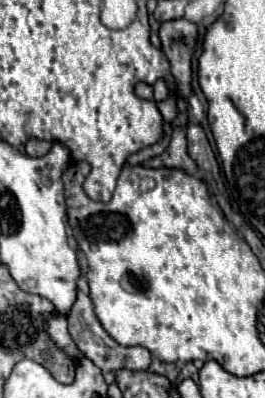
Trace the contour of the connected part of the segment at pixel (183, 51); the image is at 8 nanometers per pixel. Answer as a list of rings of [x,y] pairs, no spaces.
[[[186,18],[162,22],[158,34],[162,50],[170,62],[170,72],[178,82],[180,94],[188,98],[192,94],[192,56],[196,52],[196,46],[200,46],[196,24],[188,22]]]

